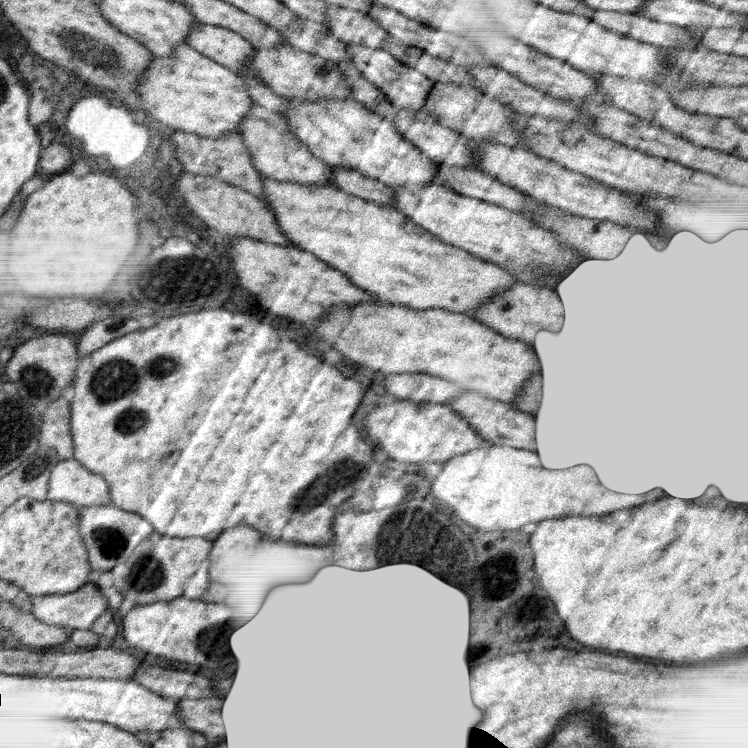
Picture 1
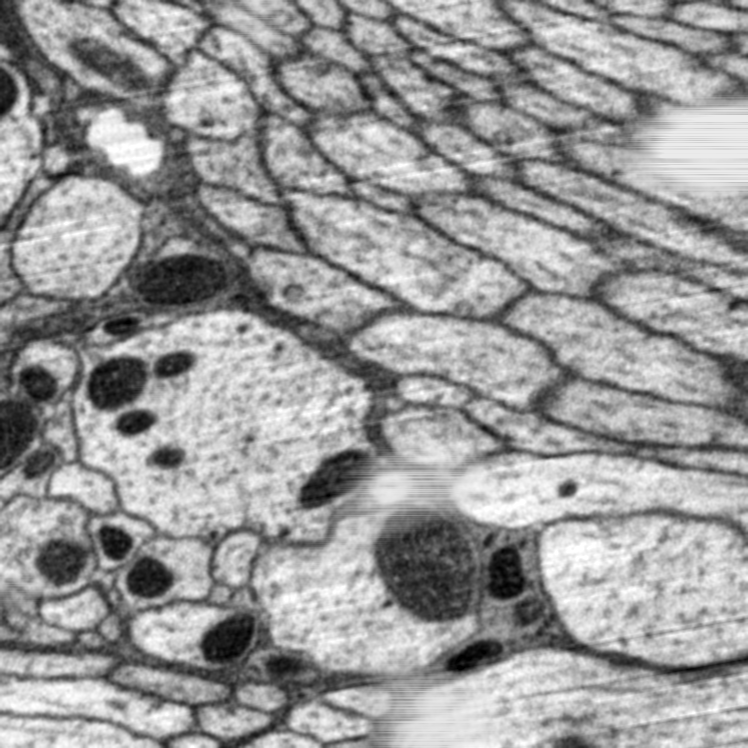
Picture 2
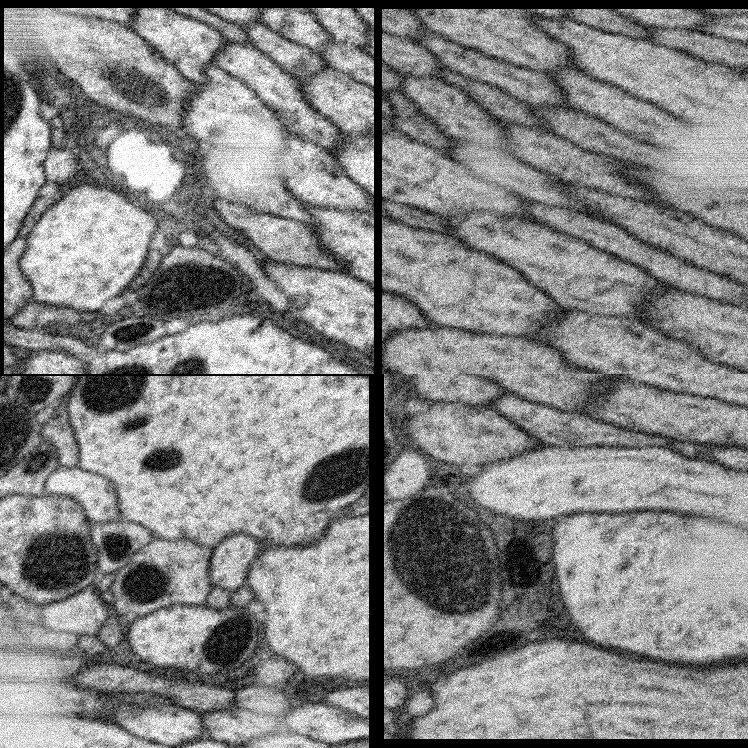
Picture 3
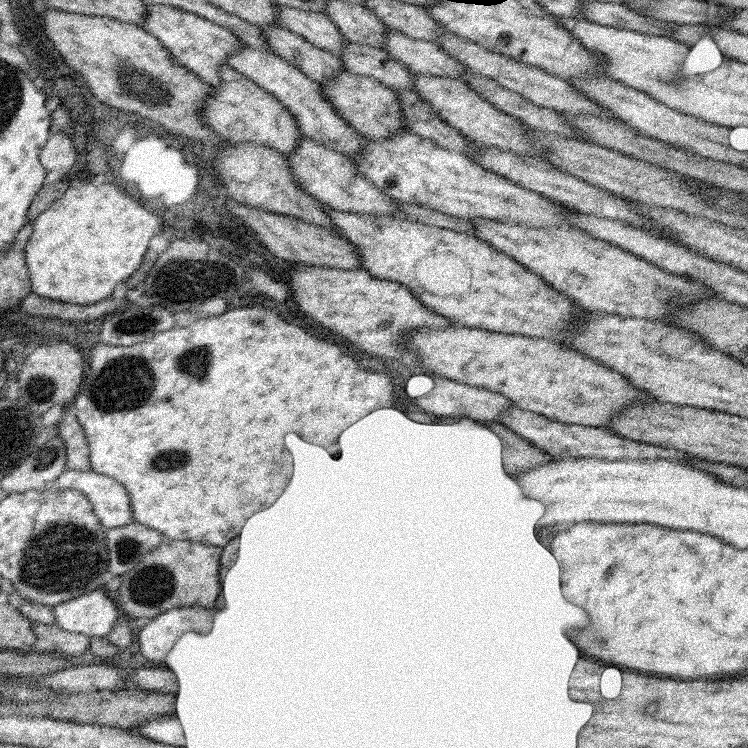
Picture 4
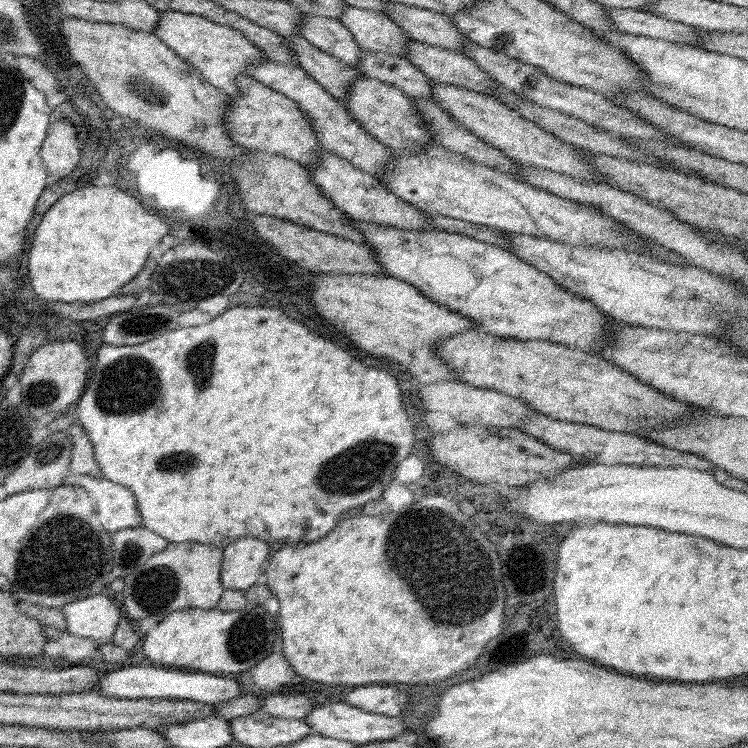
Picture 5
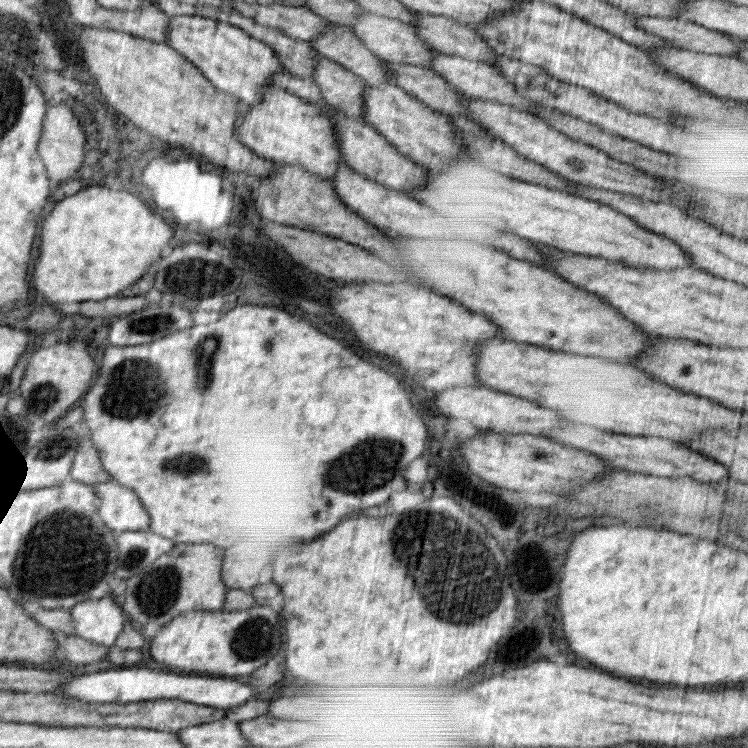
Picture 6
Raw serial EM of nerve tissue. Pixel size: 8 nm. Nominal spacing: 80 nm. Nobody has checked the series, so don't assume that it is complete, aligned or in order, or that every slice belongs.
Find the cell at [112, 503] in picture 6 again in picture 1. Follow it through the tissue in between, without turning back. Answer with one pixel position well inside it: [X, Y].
[71, 483]

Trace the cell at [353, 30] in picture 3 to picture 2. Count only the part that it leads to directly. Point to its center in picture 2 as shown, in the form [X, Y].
[323, 10]

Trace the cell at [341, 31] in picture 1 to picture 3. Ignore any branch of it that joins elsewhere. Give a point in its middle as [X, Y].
[407, 57]

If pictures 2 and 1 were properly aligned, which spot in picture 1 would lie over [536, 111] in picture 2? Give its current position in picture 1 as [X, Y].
[536, 111]

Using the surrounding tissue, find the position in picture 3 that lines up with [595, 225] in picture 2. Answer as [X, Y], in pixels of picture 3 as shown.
[602, 234]

